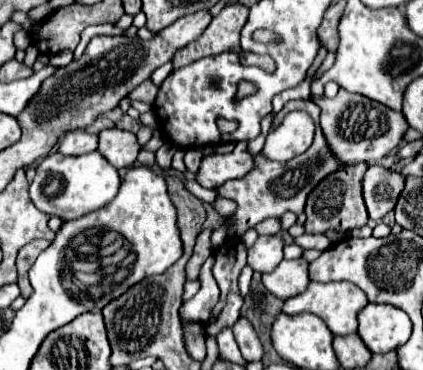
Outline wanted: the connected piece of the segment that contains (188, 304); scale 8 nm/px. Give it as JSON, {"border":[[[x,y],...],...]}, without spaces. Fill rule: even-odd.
{"border":[[[210,257],[200,269],[200,283],[202,283],[200,291],[192,299],[184,301],[182,307],[180,307],[180,319],[184,323],[204,325],[210,319],[210,311],[218,303],[220,289],[218,289],[218,283],[212,277],[212,265],[214,265],[214,257]]]}

